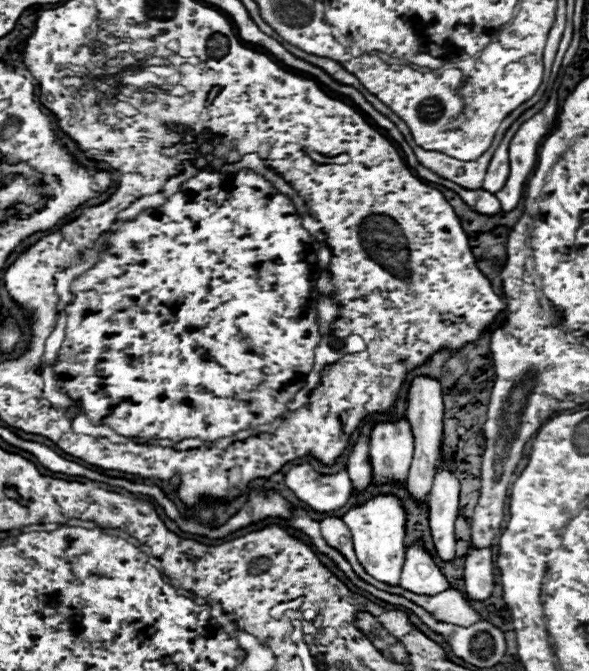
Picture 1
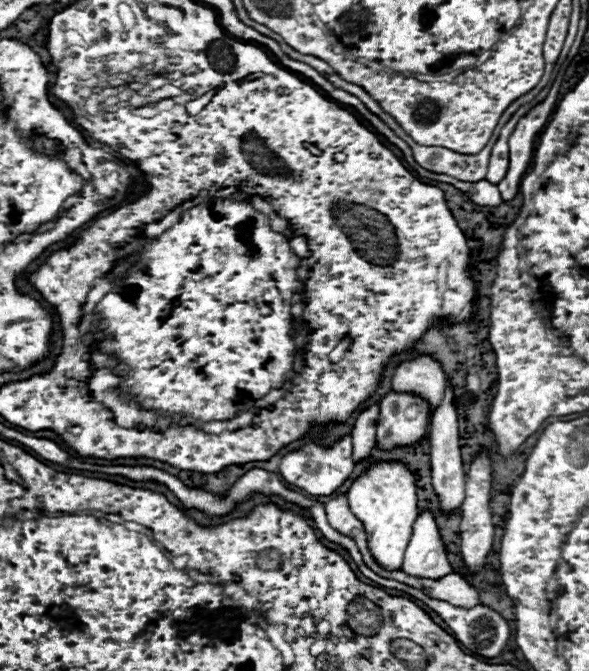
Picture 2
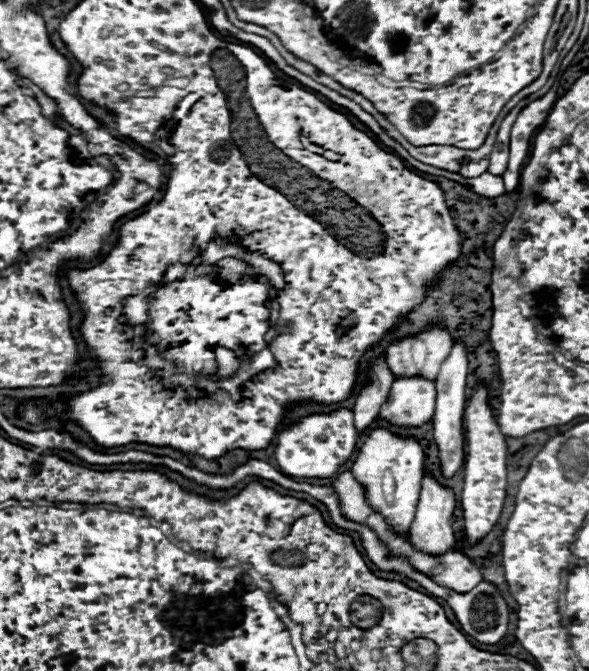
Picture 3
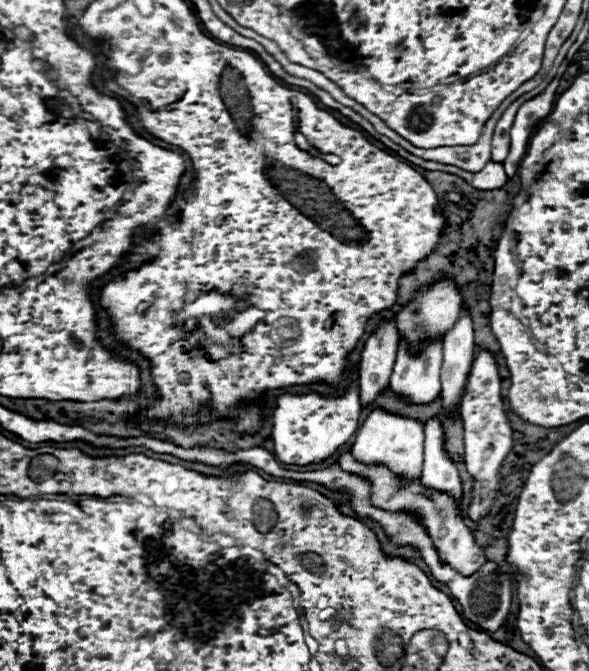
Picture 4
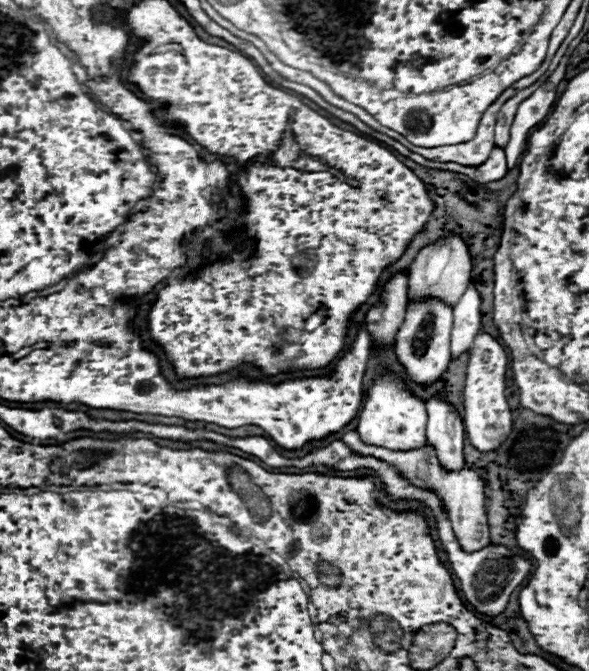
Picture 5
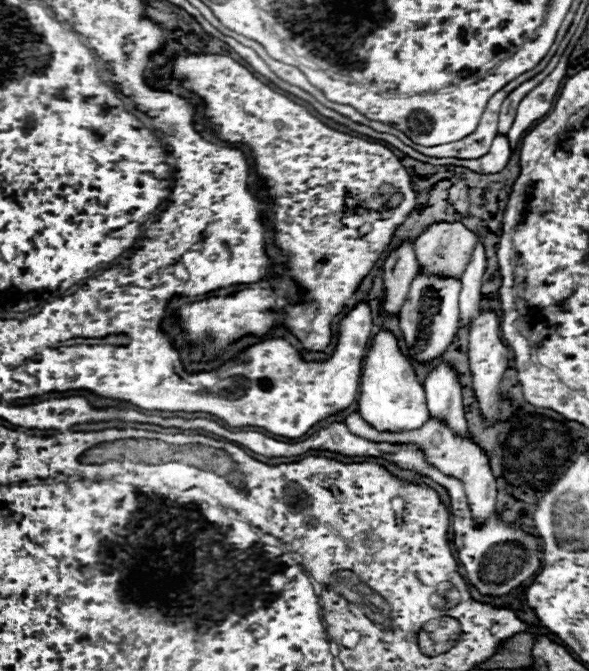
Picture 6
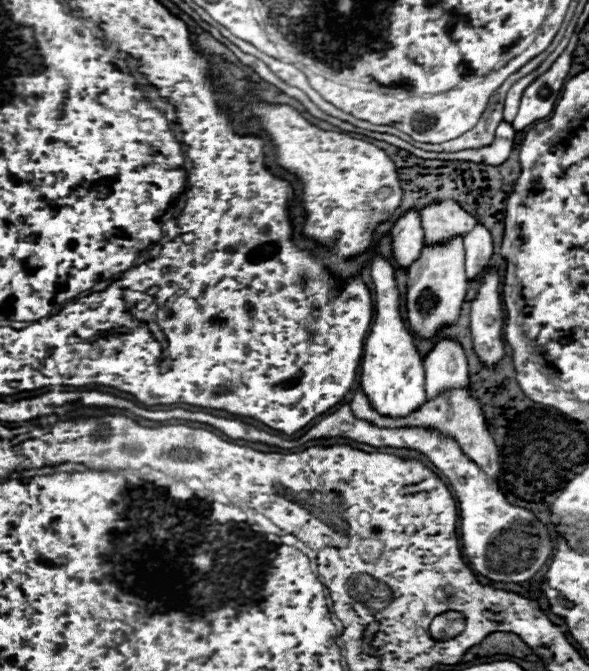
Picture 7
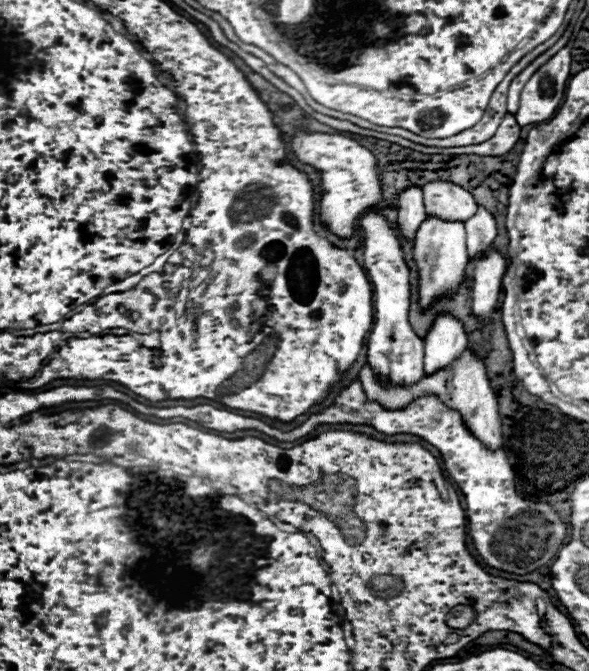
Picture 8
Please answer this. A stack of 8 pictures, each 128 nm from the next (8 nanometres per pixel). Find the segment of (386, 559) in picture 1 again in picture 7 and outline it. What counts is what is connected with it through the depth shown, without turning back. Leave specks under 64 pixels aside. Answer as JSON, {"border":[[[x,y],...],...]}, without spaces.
{"border":[[[376,256],[372,260],[372,280],[376,286],[376,318],[370,330],[370,336],[364,344],[364,356],[362,356],[362,372],[360,372],[360,386],[366,394],[370,406],[390,418],[404,418],[412,412],[416,412],[424,400],[424,368],[422,358],[414,346],[412,334],[404,326],[404,320],[400,318],[400,306],[398,306],[398,288],[394,278],[394,268],[388,260]]]}

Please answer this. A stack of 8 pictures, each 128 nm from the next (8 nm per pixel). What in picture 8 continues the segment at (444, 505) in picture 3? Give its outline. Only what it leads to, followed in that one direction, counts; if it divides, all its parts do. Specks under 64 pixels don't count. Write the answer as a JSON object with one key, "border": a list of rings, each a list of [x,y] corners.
{"border":[[[440,312],[424,338],[424,372],[430,376],[448,368],[468,348],[462,324],[450,314]]]}

